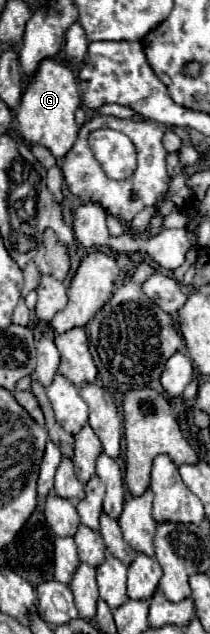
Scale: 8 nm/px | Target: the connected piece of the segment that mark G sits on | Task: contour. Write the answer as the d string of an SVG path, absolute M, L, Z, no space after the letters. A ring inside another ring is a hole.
M47 58L39 62L37 72L29 78L27 88L21 96L21 104L17 108L17 122L19 122L19 134L25 138L27 144L39 144L51 150L55 158L63 158L73 142L77 140L79 126L75 122L75 110L79 108L79 90L77 90L77 80L73 72Z

